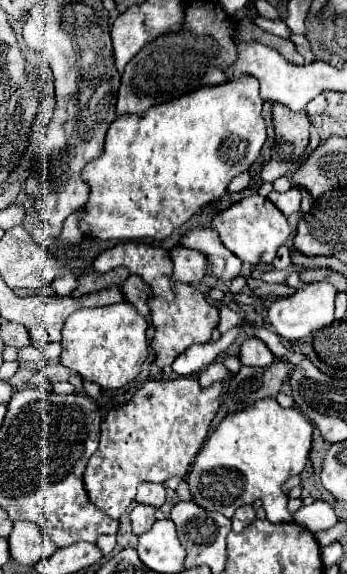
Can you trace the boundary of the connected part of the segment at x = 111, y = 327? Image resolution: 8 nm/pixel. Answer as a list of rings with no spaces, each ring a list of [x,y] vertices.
[[[129,301],[99,309],[75,311],[63,327],[61,363],[77,371],[85,381],[99,383],[105,389],[119,389],[139,375],[147,359],[147,321]]]

